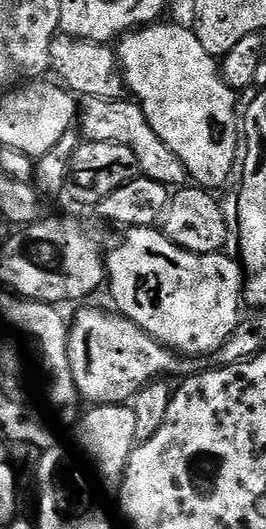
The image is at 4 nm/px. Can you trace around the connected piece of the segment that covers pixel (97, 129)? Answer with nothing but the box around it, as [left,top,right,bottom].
[79,97,187,187]

